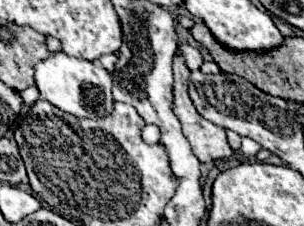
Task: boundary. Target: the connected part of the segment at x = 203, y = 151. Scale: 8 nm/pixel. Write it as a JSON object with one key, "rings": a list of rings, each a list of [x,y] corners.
{"rings":[[[176,54],[174,58],[174,114],[182,124],[184,136],[190,140],[196,158],[202,164],[232,156],[232,148],[226,140],[226,130],[204,120],[188,96],[188,78],[190,70],[184,62],[184,56]]]}

